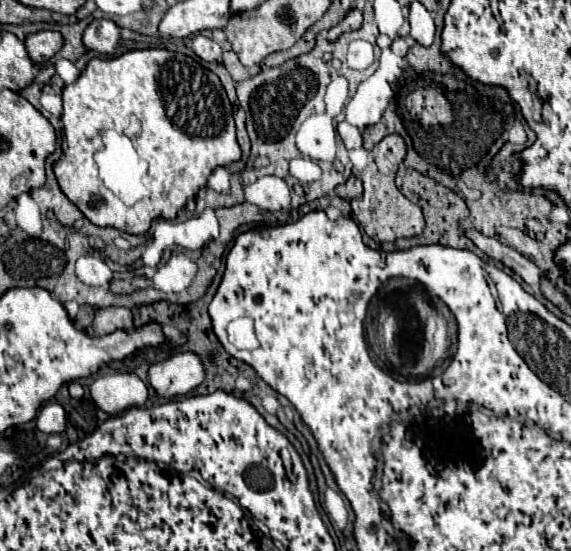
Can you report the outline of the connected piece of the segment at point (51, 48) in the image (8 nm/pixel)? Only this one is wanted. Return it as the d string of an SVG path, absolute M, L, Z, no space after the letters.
M39 31L25 39L25 49L33 63L49 61L61 49L63 37L57 31Z

